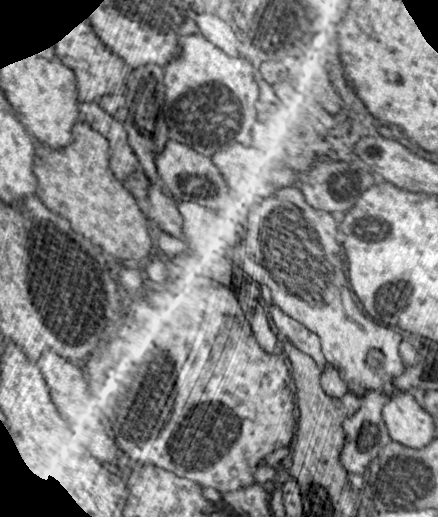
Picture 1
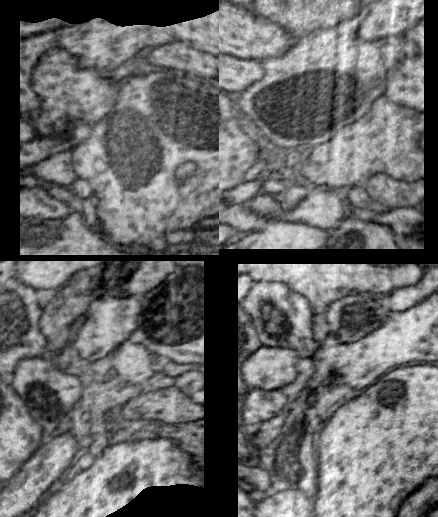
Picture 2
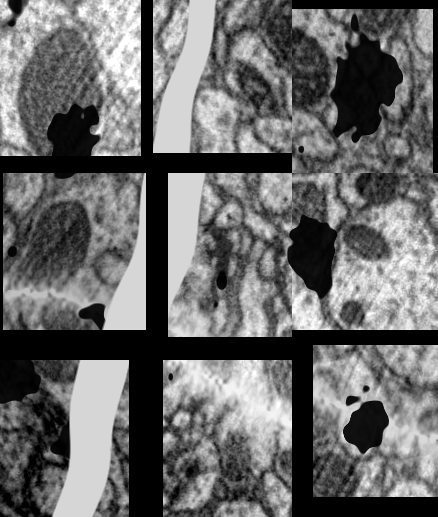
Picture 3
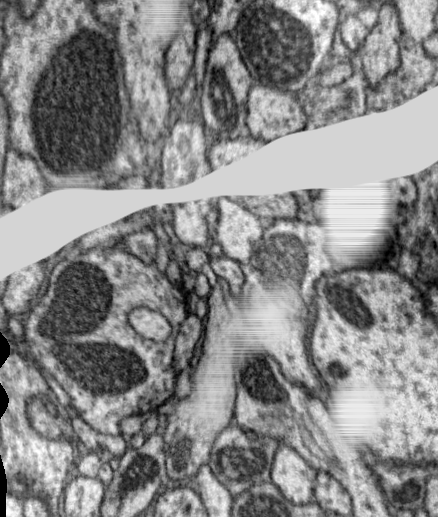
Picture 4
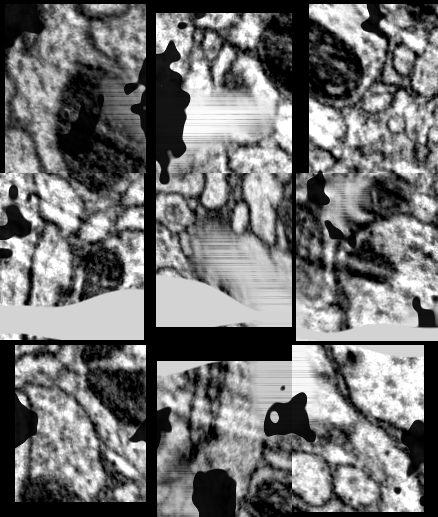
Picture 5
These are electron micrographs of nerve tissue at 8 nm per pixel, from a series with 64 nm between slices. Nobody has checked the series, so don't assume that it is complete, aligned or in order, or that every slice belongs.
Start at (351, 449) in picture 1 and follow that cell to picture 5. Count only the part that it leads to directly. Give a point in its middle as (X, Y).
(279, 498)

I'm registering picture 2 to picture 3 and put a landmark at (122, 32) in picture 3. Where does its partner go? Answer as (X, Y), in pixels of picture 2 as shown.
(378, 142)

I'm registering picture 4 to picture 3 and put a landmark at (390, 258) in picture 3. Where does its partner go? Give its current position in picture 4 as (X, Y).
(379, 332)

